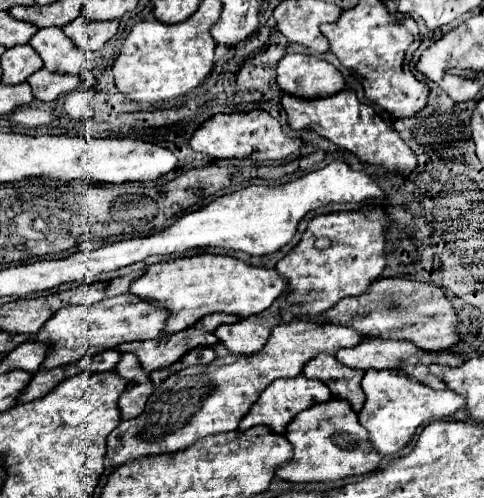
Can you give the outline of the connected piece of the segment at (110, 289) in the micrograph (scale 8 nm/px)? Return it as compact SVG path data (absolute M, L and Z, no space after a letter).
M114 278L106 284L106 296L116 296L116 294L126 294L130 288L128 278Z

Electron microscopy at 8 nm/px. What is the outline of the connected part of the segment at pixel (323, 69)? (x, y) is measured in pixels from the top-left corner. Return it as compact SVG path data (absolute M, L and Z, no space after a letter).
M286 54L278 62L278 86L292 96L328 96L346 88L344 76L328 62L308 54Z

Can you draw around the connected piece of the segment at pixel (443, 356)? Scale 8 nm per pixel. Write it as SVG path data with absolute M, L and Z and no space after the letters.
M368 338L364 340L360 346L354 348L340 348L334 354L342 364L346 364L348 368L360 368L360 370L368 370L368 368L394 368L394 370L402 370L404 374L408 374L410 378L416 378L418 382L434 388L434 390L442 390L446 386L442 386L442 380L432 376L428 372L430 364L444 364L444 366L460 366L464 360L458 354L452 352L424 352L418 346L410 344L410 342L400 342L400 340L384 340L384 338Z

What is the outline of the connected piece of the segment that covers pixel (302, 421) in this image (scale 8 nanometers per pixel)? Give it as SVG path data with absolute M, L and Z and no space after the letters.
M330 400L300 412L288 424L284 436L292 444L294 456L276 470L276 476L288 482L334 482L346 476L372 472L382 460L368 444L368 432L360 426L356 412L344 400Z

